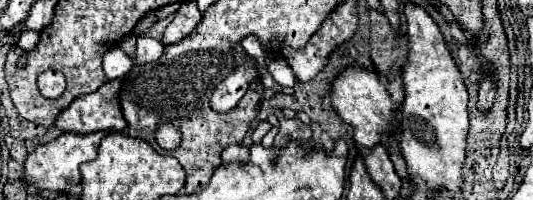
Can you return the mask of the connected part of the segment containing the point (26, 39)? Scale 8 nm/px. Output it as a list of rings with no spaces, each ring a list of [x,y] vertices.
[[[26,30],[26,32],[22,32],[20,34],[20,38],[18,38],[18,42],[16,42],[16,46],[18,48],[22,48],[24,52],[28,52],[28,50],[34,50],[36,48],[36,44],[38,44],[38,32],[34,32],[34,30]]]

